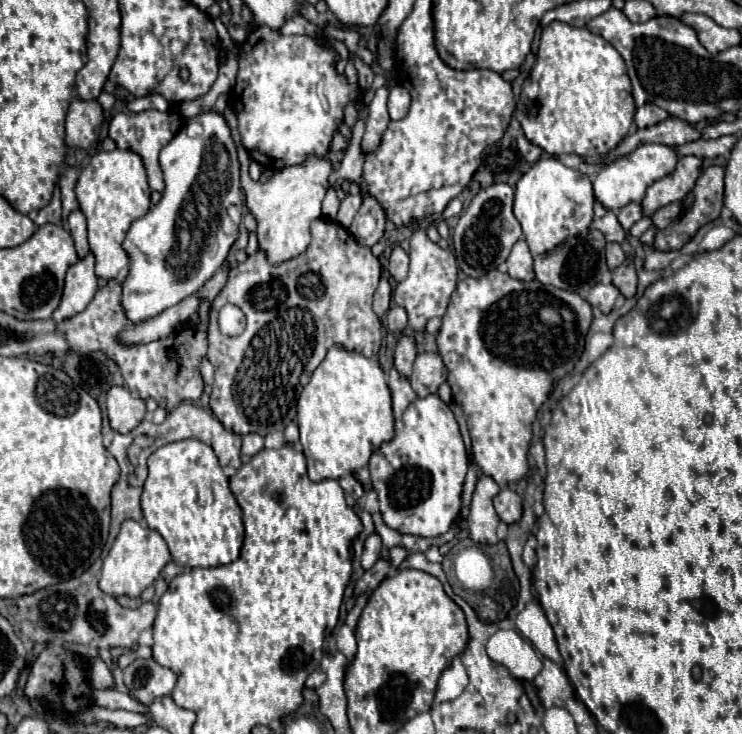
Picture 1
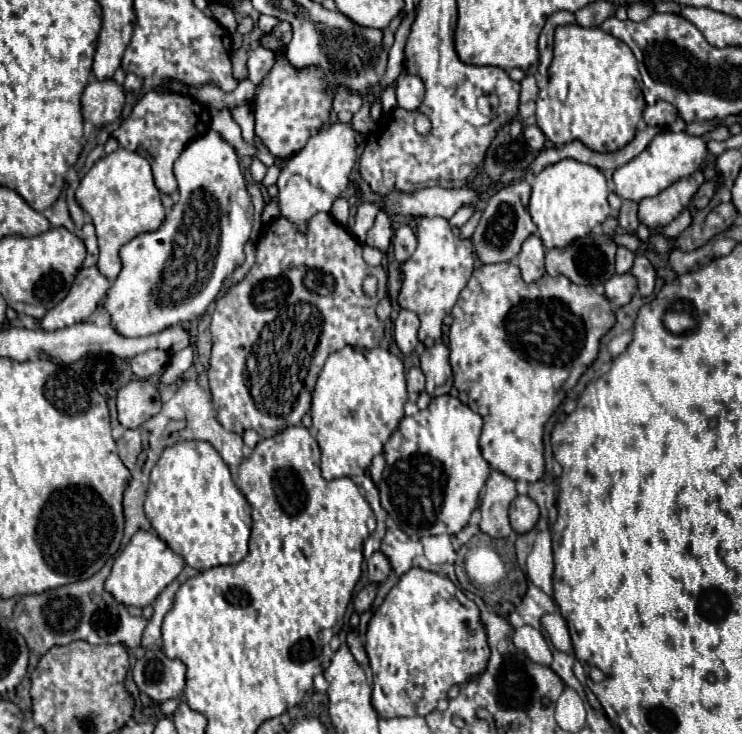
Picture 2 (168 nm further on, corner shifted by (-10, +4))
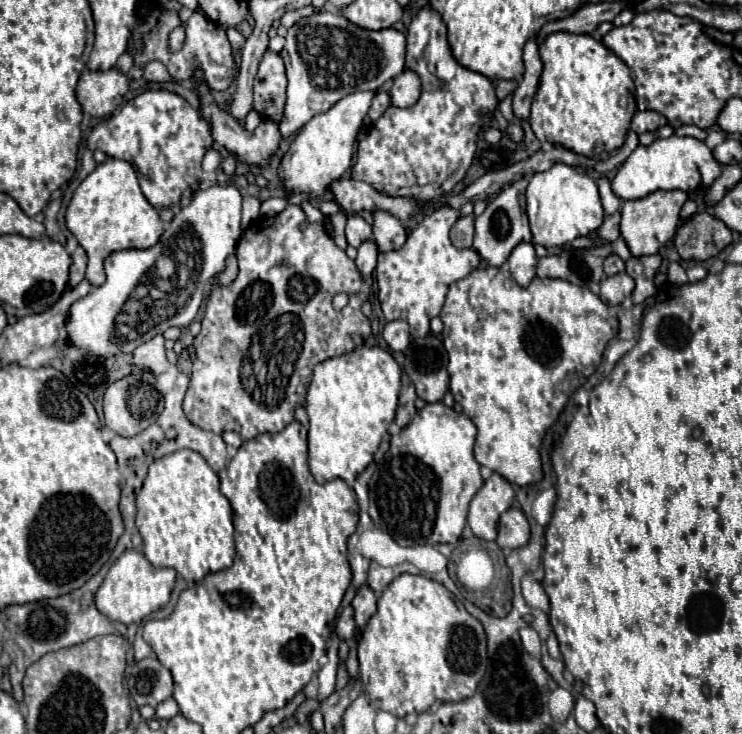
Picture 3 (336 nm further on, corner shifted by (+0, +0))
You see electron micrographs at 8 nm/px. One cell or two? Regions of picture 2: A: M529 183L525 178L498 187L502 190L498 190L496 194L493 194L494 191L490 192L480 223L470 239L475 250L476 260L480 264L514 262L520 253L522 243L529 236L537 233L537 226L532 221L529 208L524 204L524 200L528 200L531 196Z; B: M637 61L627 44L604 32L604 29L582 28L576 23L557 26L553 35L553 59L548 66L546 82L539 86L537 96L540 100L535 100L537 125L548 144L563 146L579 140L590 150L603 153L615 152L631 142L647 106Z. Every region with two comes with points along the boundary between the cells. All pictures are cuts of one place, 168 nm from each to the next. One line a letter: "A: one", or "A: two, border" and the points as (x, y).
A: one
B: one

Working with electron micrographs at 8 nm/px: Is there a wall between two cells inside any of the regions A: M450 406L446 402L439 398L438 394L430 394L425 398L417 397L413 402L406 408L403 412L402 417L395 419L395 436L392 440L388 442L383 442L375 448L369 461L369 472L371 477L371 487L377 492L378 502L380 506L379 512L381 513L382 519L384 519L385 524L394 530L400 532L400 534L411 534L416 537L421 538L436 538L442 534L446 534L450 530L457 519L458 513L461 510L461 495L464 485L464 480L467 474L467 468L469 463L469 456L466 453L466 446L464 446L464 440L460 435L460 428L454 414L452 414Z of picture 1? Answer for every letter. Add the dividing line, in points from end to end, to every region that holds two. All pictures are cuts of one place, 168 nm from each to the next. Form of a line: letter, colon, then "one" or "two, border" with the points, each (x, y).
A: one

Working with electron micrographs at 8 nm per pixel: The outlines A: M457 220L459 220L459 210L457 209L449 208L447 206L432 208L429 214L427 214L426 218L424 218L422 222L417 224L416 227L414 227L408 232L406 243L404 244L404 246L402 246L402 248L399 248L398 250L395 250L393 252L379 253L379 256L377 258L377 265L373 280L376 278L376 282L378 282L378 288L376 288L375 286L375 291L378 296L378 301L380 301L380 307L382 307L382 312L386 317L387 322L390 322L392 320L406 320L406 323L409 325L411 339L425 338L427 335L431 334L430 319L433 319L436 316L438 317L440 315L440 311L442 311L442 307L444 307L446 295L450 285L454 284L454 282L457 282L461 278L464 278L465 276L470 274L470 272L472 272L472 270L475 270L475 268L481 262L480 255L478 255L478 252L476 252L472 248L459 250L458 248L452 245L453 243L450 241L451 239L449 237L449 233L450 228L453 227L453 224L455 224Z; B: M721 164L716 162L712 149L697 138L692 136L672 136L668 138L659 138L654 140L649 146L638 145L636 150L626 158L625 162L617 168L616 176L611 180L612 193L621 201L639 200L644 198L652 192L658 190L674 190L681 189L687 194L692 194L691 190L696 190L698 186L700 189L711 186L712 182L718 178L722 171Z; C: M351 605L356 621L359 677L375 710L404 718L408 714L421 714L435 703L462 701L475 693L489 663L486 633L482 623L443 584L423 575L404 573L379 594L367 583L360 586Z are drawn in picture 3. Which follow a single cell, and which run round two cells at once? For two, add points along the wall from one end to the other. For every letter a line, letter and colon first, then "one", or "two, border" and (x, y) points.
A: one
B: one
C: two, border (378, 594), (376, 597), (376, 610), (368, 618), (360, 631), (358, 639)

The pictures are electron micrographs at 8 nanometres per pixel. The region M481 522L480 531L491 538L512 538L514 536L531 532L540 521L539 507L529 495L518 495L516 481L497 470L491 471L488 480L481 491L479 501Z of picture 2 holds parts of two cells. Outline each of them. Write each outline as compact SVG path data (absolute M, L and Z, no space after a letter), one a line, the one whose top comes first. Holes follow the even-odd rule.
M497 470L491 471L479 501L480 531L495 539L512 538L509 506L518 496L515 480Z
M529 495L516 497L509 506L509 522L514 536L531 532L540 521L539 507Z

